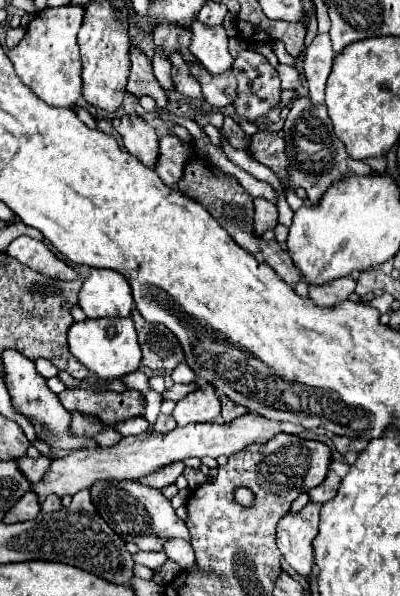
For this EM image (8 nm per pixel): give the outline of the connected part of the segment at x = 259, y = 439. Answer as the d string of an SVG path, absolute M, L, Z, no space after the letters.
M247 412L245 416L239 416L233 422L189 424L185 428L175 428L167 434L145 432L139 436L127 436L127 438L121 438L121 442L111 448L75 450L63 458L51 460L51 466L45 472L43 480L39 480L37 484L31 484L31 492L35 492L39 500L43 500L49 494L55 494L59 498L73 496L79 490L87 490L95 480L139 480L147 472L155 472L155 468L163 468L163 464L179 462L189 456L195 456L195 458L231 456L235 452L241 452L249 444L265 444L279 432L281 432L279 422L271 422L255 412Z

